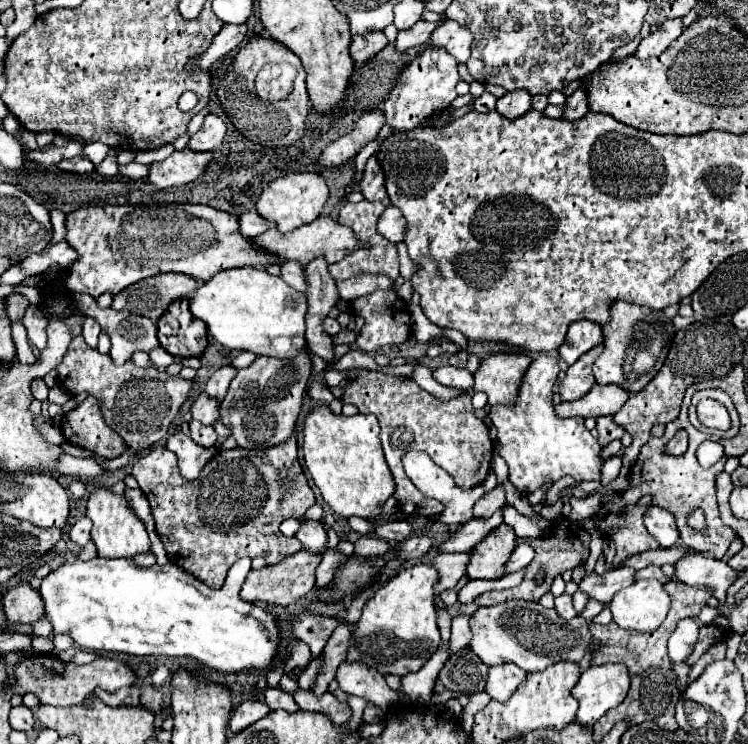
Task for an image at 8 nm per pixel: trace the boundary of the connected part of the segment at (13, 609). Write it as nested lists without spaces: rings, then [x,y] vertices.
[[[20,582],[18,586],[12,586],[6,590],[2,598],[4,614],[10,622],[20,624],[34,624],[44,616],[44,602],[30,584]]]

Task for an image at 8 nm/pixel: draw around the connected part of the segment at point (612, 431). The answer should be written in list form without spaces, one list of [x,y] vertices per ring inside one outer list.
[[[600,416],[596,420],[596,430],[598,430],[598,442],[602,446],[608,446],[612,440],[622,438],[622,434],[626,432],[622,426],[618,426],[612,416]]]

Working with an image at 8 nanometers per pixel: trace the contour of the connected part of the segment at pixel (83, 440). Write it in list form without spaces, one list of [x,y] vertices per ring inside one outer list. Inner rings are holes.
[[[88,396],[78,408],[70,410],[62,418],[60,428],[70,444],[88,448],[104,458],[116,458],[126,450],[126,442],[122,442],[120,434],[104,422],[94,396]]]

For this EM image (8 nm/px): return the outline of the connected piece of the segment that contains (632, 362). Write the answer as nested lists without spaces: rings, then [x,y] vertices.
[[[614,302],[610,306],[610,322],[604,328],[604,352],[594,362],[596,384],[620,386],[630,394],[640,392],[662,368],[670,342],[674,338],[674,326],[662,310],[650,310],[628,302]]]

